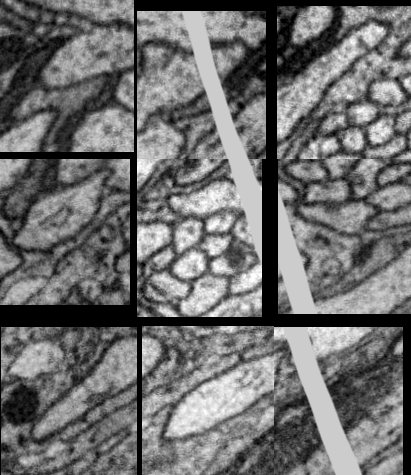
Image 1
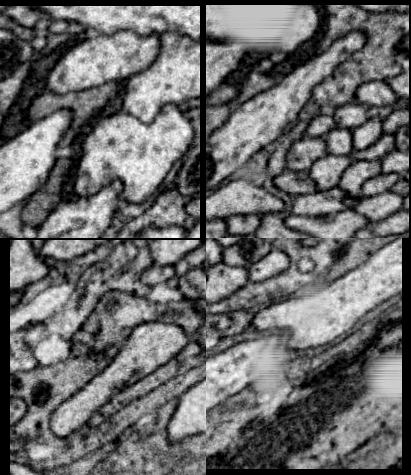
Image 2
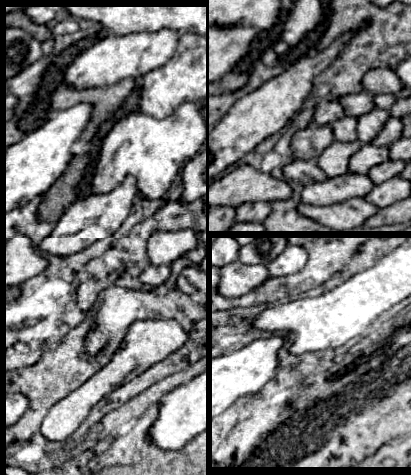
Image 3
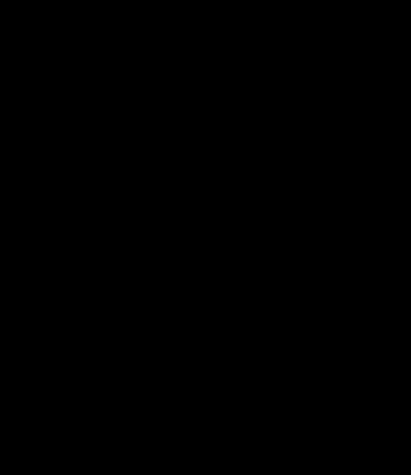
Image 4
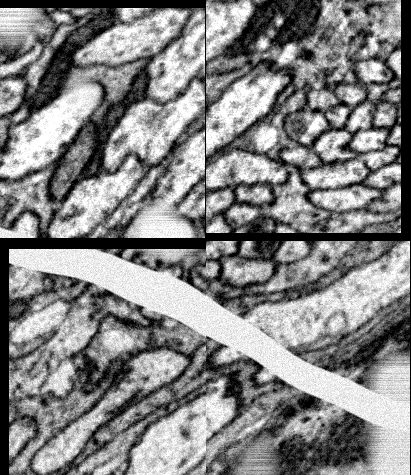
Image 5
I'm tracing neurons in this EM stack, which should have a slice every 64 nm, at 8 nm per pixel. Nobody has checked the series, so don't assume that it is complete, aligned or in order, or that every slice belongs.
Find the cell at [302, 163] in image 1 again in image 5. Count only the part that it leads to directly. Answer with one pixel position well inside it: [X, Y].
[303, 156]

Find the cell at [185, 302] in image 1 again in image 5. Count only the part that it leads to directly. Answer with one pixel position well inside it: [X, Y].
[236, 272]

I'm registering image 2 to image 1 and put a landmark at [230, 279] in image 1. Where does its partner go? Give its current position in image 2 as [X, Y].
[243, 269]

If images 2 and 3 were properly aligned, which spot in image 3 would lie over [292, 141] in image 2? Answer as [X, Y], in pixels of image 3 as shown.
[297, 129]

